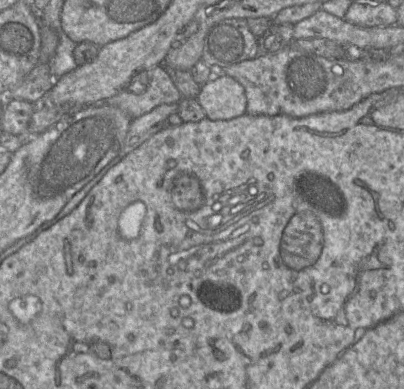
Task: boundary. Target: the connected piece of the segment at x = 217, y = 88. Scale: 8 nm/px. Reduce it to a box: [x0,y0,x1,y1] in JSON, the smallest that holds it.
[196,73,247,120]

